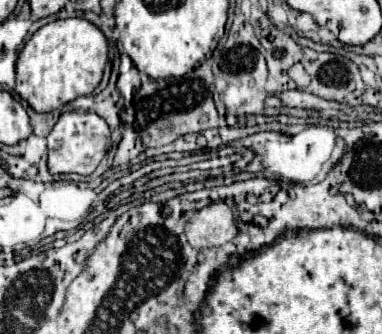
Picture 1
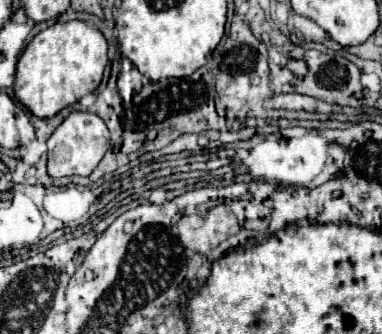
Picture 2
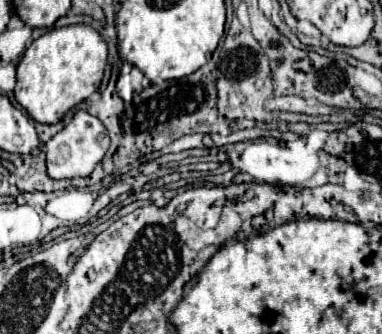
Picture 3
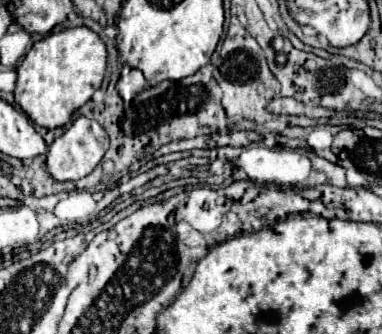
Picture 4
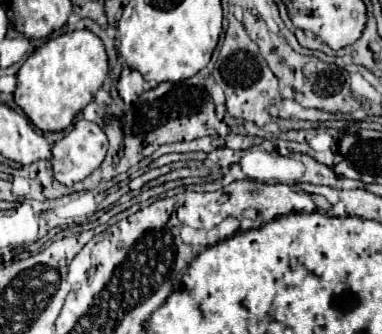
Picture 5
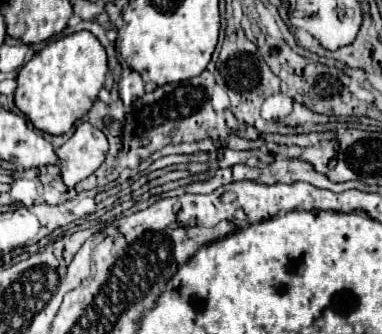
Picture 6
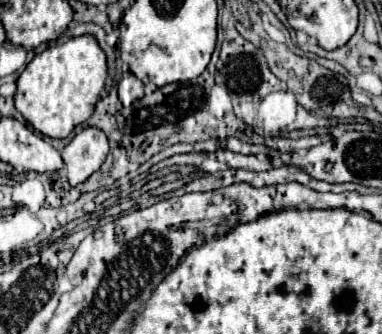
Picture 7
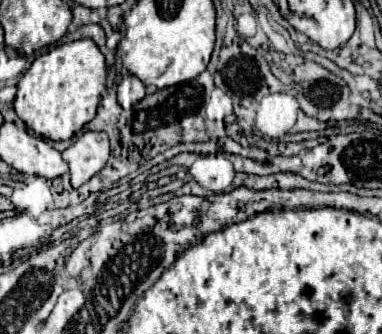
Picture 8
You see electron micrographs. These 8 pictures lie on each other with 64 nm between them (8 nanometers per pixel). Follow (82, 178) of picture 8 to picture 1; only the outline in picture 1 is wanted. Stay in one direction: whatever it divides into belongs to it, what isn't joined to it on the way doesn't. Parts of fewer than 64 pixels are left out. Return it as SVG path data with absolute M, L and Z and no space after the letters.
M64 112L60 116L60 120L56 122L56 126L52 128L52 132L48 134L48 170L50 174L70 174L76 172L80 176L90 176L96 166L100 164L100 160L104 158L104 154L110 148L110 128L108 124L94 112Z

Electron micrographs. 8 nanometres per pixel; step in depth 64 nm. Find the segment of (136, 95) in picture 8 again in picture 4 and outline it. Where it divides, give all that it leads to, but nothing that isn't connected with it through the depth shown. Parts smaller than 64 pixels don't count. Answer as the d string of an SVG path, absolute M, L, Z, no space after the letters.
M125 65L120 74L120 80L116 84L117 91L123 101L131 103L146 86L146 80L138 69L128 68Z

